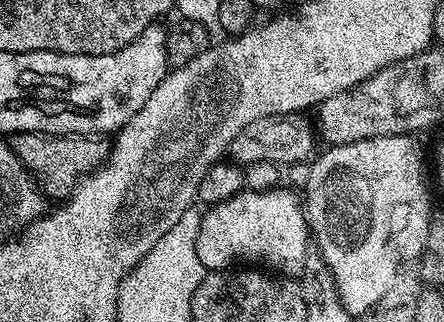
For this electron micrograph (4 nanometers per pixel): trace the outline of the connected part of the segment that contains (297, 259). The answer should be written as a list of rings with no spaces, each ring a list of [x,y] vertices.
[[[245,189],[226,201],[211,204],[203,212],[196,248],[205,272],[222,271],[240,264],[263,265],[284,277],[298,277],[303,273],[310,254],[308,218],[304,216],[301,200],[297,196],[295,199],[291,190],[282,190]]]

